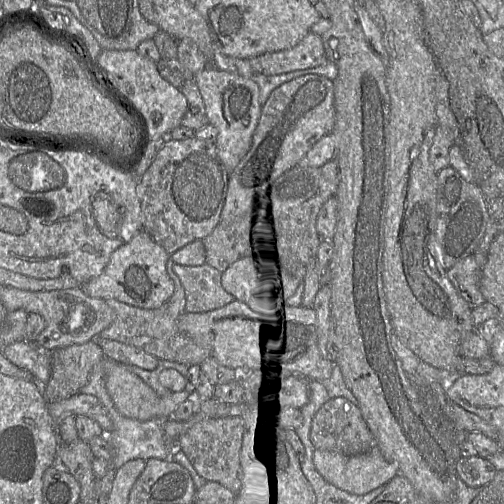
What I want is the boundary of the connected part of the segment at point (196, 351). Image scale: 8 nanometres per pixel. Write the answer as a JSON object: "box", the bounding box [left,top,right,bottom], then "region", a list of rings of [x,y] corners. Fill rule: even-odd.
{"box":[94,258,211,366],"region":[[[169,258],[166,268],[174,283],[174,293],[162,306],[156,309],[146,309],[129,305],[115,298],[105,299],[107,304],[113,309],[115,319],[94,340],[103,338],[129,343],[143,349],[159,360],[176,361],[188,366],[192,364],[200,365],[201,362],[211,357],[209,348],[199,346],[186,334],[180,332],[177,327],[178,318],[185,313],[186,295],[179,277],[172,269],[173,263],[174,261]]]}

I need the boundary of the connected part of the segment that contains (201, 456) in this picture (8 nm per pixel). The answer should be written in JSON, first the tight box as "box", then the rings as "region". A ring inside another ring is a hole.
{"box":[178,413,243,493],"region":[[[238,413],[219,418],[207,418],[192,425],[178,438],[178,447],[183,450],[195,470],[206,481],[218,482],[233,493],[238,493],[243,478],[240,465],[240,449],[243,437],[243,420]]]}

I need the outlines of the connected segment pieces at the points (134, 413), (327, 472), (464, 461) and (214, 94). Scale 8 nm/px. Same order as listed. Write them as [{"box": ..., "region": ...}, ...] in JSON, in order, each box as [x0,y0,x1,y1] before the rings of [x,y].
[{"box":[106,360,193,421],"region":[[[110,360],[106,364],[106,389],[116,409],[123,416],[139,421],[146,421],[153,418],[170,418],[173,416],[176,407],[189,398],[190,394],[193,394],[184,389],[160,396],[125,364],[114,360]]]},{"box":[313,445,397,495],"region":[[[375,445],[365,453],[352,456],[315,449],[313,463],[318,473],[328,483],[355,495],[363,495],[380,486],[385,486],[397,474],[397,466],[385,460]]]},{"box":[455,454,496,488],"region":[[[478,454],[470,457],[460,456],[455,462],[455,468],[458,478],[472,488],[485,486],[496,473],[493,464]]]},{"box":[195,66,261,173],"region":[[[207,66],[195,74],[195,81],[204,102],[208,121],[217,129],[215,146],[218,158],[231,173],[251,147],[252,135],[261,113],[259,86],[253,79],[213,66]]]}]

